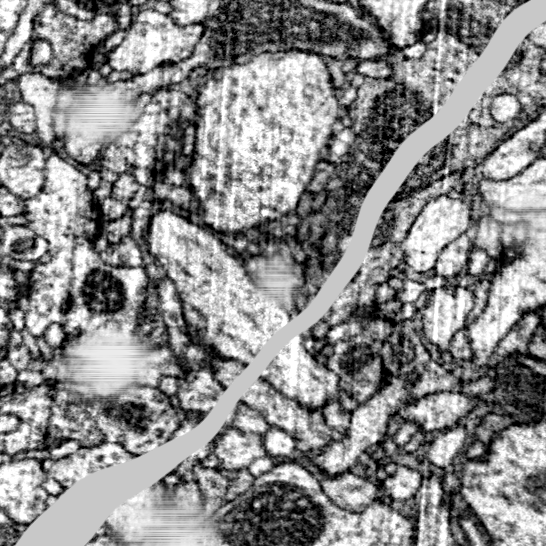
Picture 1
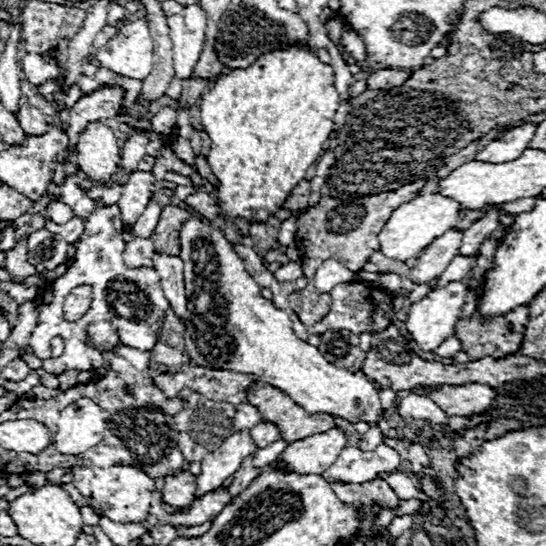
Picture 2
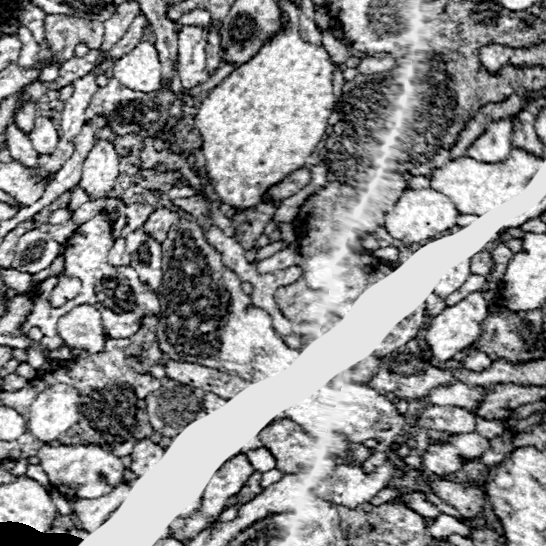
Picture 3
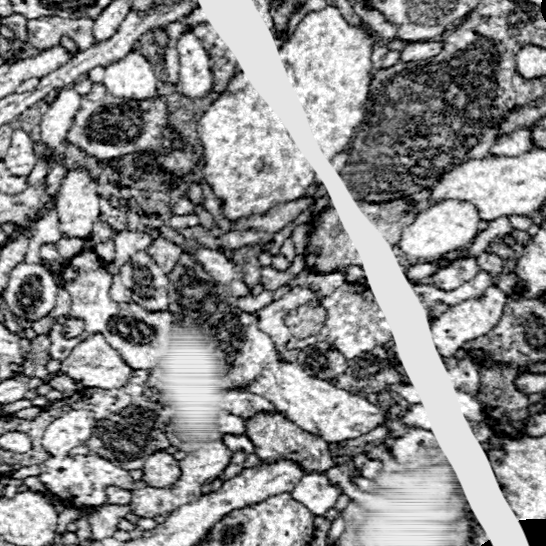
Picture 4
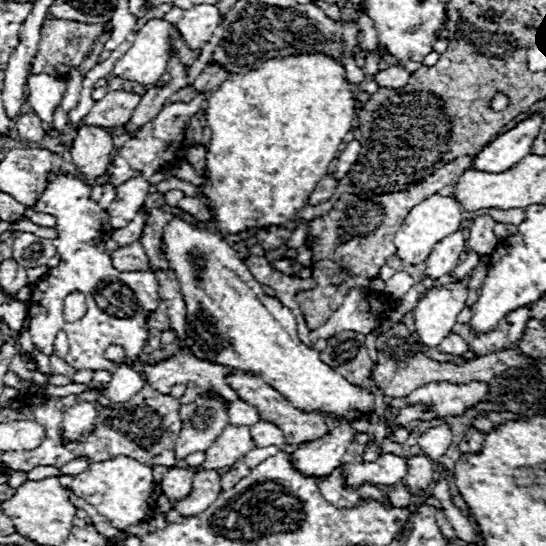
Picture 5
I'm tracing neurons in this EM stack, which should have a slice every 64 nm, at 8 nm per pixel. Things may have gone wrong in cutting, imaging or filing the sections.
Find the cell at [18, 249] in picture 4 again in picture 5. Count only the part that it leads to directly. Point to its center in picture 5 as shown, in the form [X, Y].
[12, 278]

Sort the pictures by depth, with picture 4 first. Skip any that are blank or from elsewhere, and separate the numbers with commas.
4, 3, 2, 5, 1

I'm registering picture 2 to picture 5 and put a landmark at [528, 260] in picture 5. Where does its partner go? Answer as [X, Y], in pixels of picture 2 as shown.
[531, 251]

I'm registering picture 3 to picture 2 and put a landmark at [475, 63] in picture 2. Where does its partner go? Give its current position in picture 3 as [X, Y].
[453, 30]

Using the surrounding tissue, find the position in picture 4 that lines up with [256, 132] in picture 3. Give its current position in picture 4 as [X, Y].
[264, 146]

